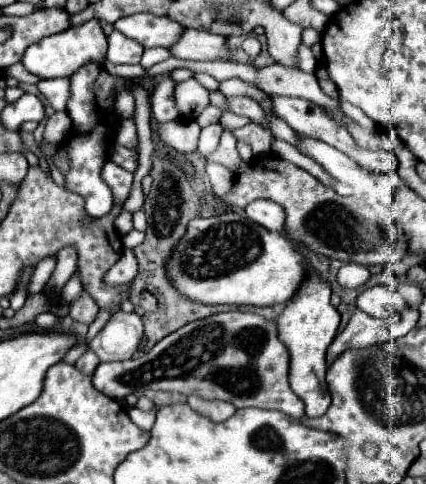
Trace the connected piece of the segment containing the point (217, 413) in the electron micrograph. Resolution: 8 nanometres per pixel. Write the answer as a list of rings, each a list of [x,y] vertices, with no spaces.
[[[189,396],[187,404],[199,412],[201,416],[209,418],[211,422],[223,422],[227,418],[231,418],[235,414],[235,406],[229,404],[229,402],[221,402],[221,400],[215,400],[215,402],[209,402],[209,400],[201,400],[201,398],[195,398],[195,396]]]

